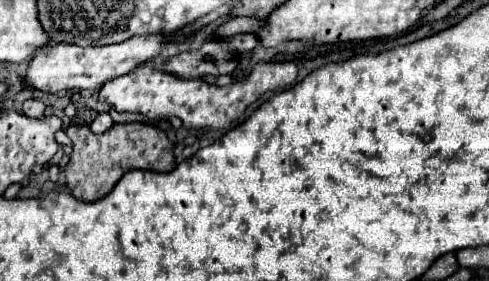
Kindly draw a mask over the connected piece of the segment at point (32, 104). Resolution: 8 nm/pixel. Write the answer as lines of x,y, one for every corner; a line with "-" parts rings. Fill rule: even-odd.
25,100
25,102
23,102
23,112
25,112
25,116
41,118
41,116
43,116
43,110
45,110
45,104
43,104
41,100

